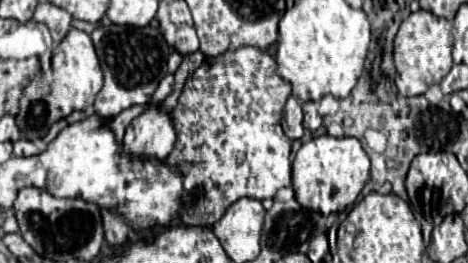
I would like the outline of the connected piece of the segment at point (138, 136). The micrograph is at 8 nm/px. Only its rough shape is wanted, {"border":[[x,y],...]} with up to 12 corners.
{"border":[[149,104],[125,132],[135,158],[165,160],[177,140],[161,104]]}

